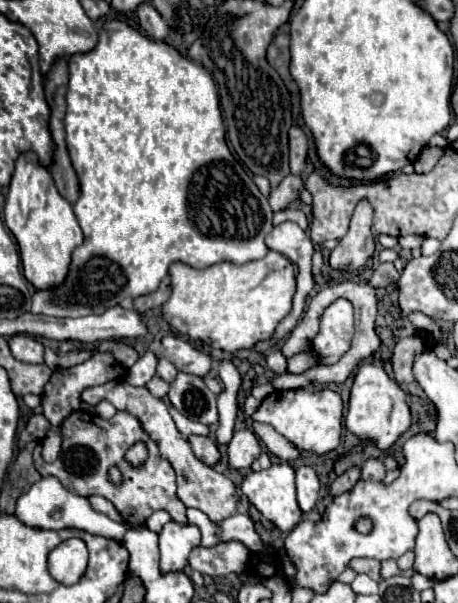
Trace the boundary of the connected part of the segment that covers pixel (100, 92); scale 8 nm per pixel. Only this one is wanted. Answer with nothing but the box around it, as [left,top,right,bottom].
[32,21,272,317]

